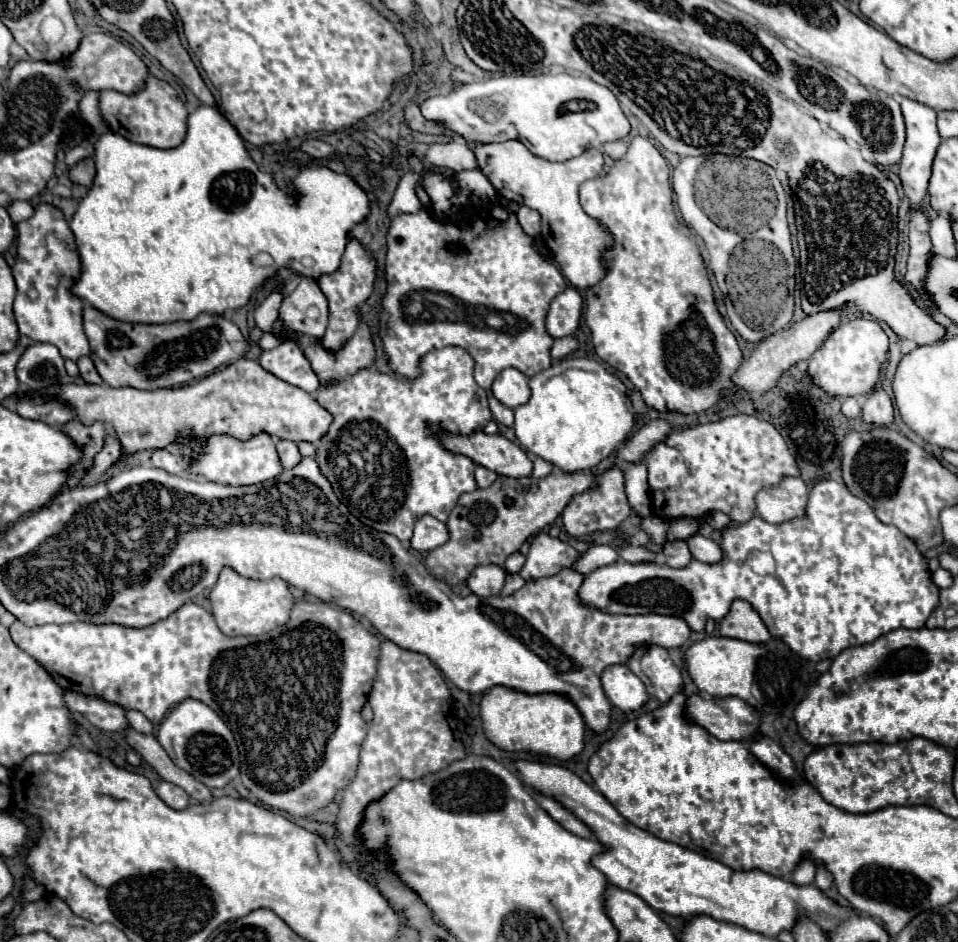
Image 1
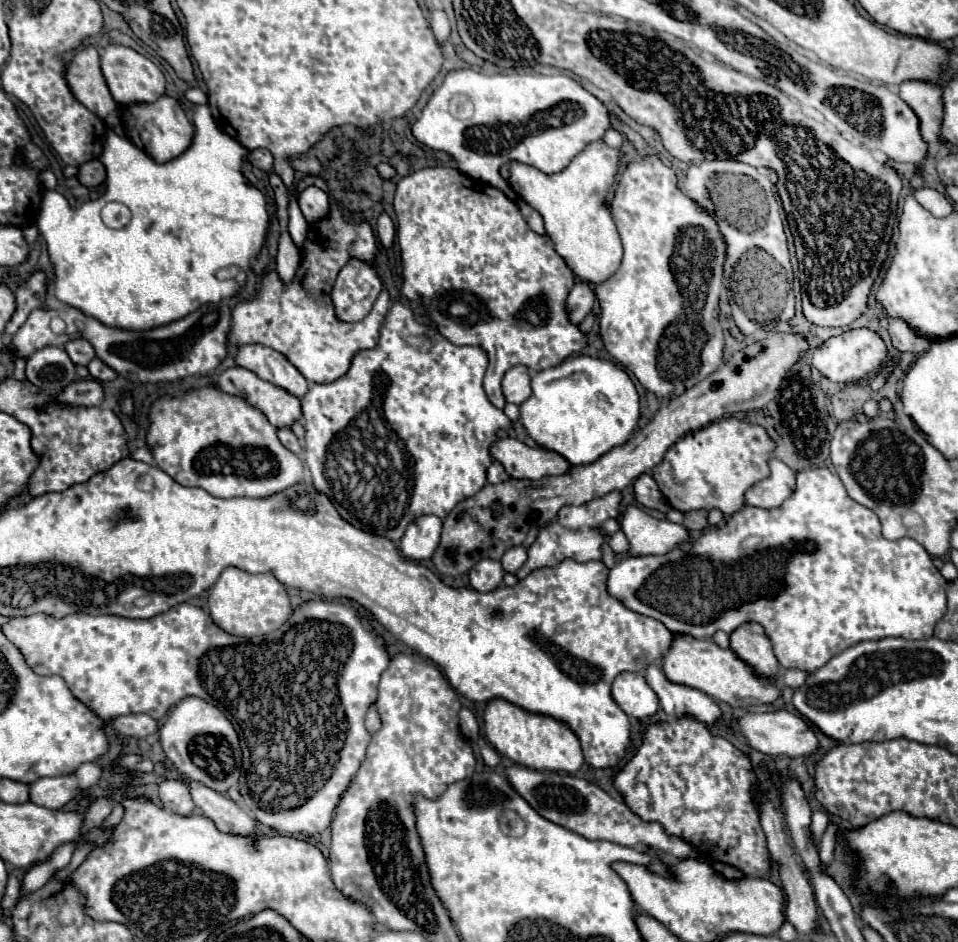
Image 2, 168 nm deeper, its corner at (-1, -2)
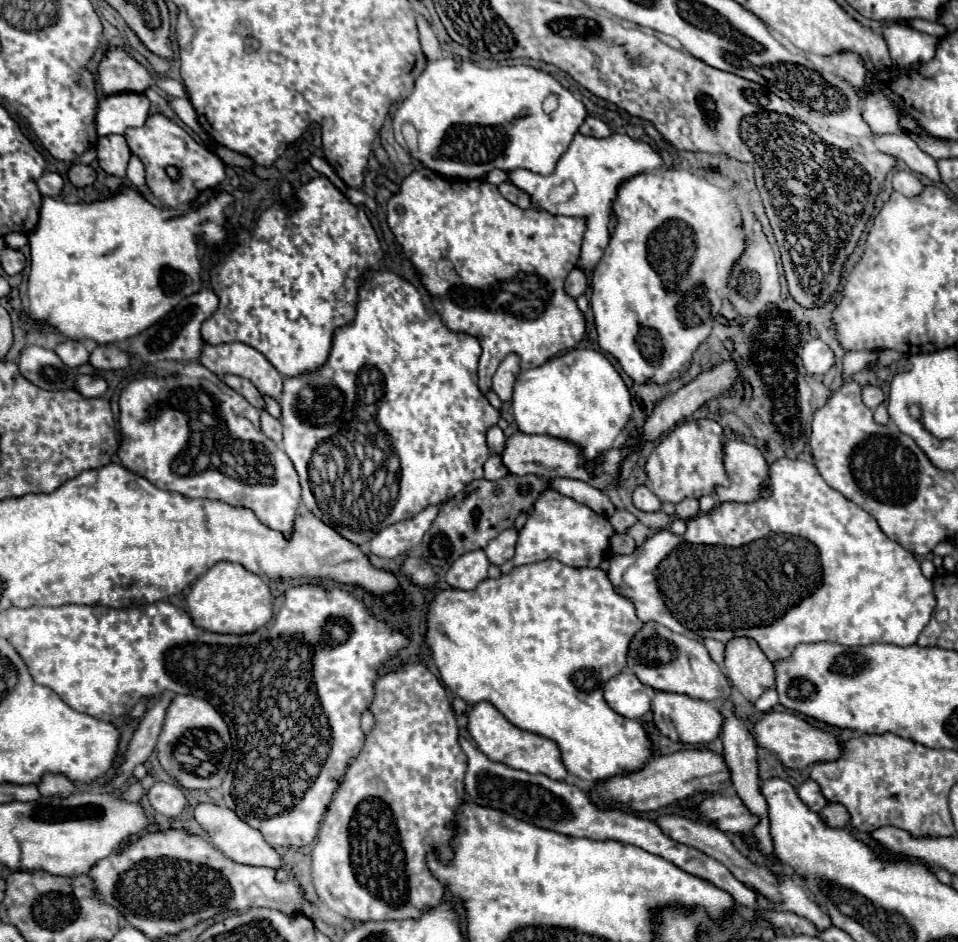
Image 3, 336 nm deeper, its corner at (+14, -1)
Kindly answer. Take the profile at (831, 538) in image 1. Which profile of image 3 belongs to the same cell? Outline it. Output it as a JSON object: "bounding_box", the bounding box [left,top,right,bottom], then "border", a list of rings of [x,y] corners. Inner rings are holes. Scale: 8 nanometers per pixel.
{"bounding_box":[608,459,936,663],"border":[[[780,459],[770,465],[770,487],[772,495],[768,499],[760,499],[756,503],[720,503],[712,509],[712,513],[700,513],[694,519],[688,519],[688,529],[682,537],[672,535],[670,531],[662,529],[650,539],[646,539],[642,545],[634,549],[630,555],[612,555],[610,557],[610,569],[608,579],[612,581],[616,593],[630,599],[634,603],[636,615],[640,621],[648,623],[660,623],[674,633],[686,635],[690,639],[704,639],[712,637],[722,643],[730,641],[732,637],[750,637],[756,639],[764,655],[776,663],[790,657],[796,645],[800,643],[840,643],[840,645],[872,645],[872,643],[894,643],[894,645],[912,645],[916,643],[920,631],[930,621],[930,615],[936,607],[932,581],[926,579],[920,571],[920,563],[914,559],[910,551],[906,551],[900,543],[884,537],[880,527],[876,525],[874,517],[870,517],[864,509],[860,509],[856,503],[846,499],[842,493],[826,485],[826,481],[820,477],[818,469],[812,463],[806,461],[792,461],[792,459]]]}

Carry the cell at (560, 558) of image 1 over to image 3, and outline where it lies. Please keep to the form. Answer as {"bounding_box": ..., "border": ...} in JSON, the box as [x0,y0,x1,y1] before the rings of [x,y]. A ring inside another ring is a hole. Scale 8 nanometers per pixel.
{"bounding_box":[500,489,614,573],"border":[[[548,489],[540,495],[540,501],[536,501],[524,529],[518,535],[516,555],[500,569],[502,573],[510,573],[518,565],[538,563],[546,559],[558,559],[570,567],[598,567],[602,557],[608,555],[608,541],[612,535],[614,529],[606,517],[600,517],[590,507],[564,497],[554,489]]]}

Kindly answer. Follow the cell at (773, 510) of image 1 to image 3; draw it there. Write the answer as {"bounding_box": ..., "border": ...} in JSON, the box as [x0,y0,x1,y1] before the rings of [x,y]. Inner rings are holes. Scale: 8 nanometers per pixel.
{"bounding_box":[716,441,770,503],"border":[[[724,441],[724,465],[726,473],[730,479],[730,487],[718,487],[716,495],[718,499],[724,501],[736,501],[736,503],[754,503],[758,499],[766,499],[770,495],[770,487],[766,485],[768,481],[768,463],[764,461],[762,453],[748,443],[740,441]]]}

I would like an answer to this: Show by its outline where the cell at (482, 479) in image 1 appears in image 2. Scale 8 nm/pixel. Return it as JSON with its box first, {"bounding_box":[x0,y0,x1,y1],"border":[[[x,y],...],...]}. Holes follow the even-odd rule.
{"bounding_box":[487,462,509,484],"border":[[[493,462],[493,464],[489,466],[489,470],[487,470],[487,480],[489,480],[491,484],[499,484],[499,482],[509,480],[509,474],[505,472],[505,468],[503,468],[499,462]]]}

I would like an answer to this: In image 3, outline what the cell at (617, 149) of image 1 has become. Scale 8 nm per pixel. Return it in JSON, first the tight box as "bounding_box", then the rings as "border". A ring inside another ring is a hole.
{"bounding_box":[580,117,612,137],"border":[[[586,117],[584,125],[580,127],[580,133],[590,135],[590,137],[608,137],[612,131],[608,129],[608,125],[602,119],[598,119],[598,117]]]}

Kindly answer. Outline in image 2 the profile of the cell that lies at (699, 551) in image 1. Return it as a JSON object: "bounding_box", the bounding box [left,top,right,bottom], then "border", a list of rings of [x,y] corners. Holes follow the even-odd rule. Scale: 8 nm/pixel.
{"bounding_box":[621,504,689,556],"border":[[[629,504],[621,516],[621,530],[631,544],[627,556],[665,554],[689,540],[689,534],[681,524],[657,520],[633,504]]]}

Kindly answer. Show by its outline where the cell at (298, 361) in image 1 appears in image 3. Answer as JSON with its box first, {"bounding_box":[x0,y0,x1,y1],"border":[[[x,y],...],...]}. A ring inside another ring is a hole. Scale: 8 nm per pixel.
{"bounding_box":[200,343,284,399],"border":[[[222,343],[222,345],[204,345],[200,363],[216,373],[218,377],[222,375],[238,375],[268,397],[280,399],[282,395],[282,385],[284,379],[282,375],[274,369],[274,365],[254,347],[246,343]]]}

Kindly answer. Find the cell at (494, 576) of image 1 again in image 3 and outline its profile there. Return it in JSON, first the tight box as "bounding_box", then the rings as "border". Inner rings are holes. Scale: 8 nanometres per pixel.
{"bounding_box":[446,551,490,589],"border":[[[472,551],[464,553],[464,557],[458,557],[450,571],[446,573],[446,583],[454,589],[474,589],[480,581],[488,579],[488,567],[490,561],[484,555],[484,551]]]}

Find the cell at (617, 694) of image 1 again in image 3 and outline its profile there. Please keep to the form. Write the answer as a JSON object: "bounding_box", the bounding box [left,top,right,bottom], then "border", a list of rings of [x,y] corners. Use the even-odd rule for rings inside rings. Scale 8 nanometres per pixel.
{"bounding_box":[604,671,650,719],"border":[[[630,671],[618,673],[604,685],[604,699],[616,713],[628,719],[638,719],[650,711],[650,693]]]}

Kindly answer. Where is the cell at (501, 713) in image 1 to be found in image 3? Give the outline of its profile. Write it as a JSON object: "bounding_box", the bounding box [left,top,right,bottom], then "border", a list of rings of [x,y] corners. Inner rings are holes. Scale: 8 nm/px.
{"bounding_box":[468,701,568,779],"border":[[[480,701],[470,709],[468,733],[476,741],[478,749],[492,761],[506,763],[512,769],[520,769],[526,773],[542,773],[542,775],[548,775],[552,779],[566,779],[566,775],[568,775],[568,771],[562,763],[562,753],[552,739],[518,729],[488,701]]]}

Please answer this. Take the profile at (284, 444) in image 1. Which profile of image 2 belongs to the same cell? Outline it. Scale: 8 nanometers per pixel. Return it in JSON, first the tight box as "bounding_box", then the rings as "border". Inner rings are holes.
{"bounding_box":[277,428,303,454],"border":[[[279,428],[279,430],[277,430],[277,436],[279,436],[281,444],[283,444],[287,450],[291,450],[291,452],[295,452],[295,454],[301,454],[303,448],[301,448],[297,436],[295,436],[289,428]]]}

